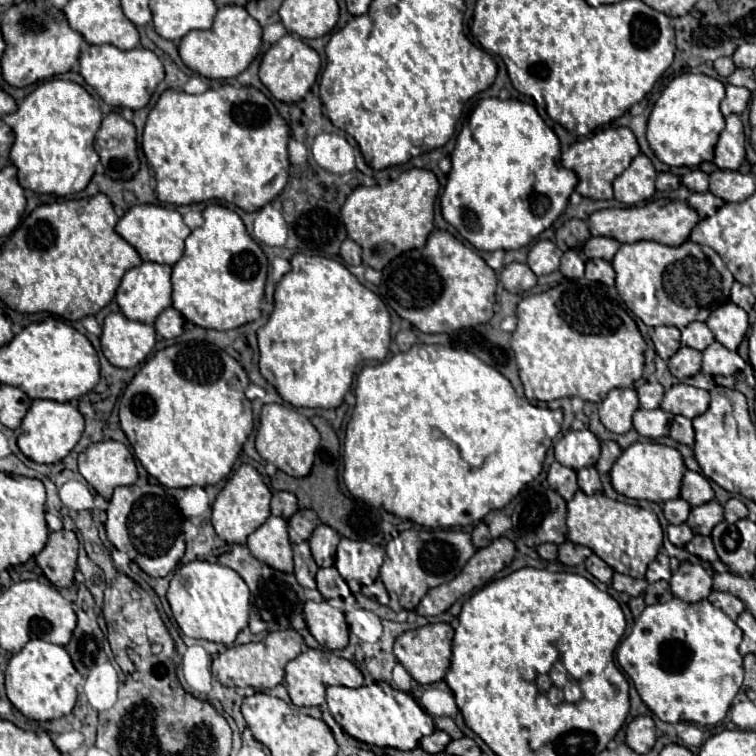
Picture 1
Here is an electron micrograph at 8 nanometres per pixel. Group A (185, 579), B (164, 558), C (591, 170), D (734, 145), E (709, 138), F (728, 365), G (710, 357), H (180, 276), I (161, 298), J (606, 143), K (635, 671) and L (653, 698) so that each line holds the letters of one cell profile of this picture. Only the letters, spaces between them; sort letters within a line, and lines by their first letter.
A
B
C J
D
E
F G
H
I
K L

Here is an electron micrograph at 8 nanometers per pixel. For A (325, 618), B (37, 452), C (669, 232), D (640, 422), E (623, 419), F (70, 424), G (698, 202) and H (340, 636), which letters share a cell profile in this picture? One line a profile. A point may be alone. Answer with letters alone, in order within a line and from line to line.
A H
B F
C
D
E
G

